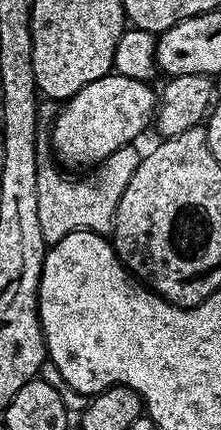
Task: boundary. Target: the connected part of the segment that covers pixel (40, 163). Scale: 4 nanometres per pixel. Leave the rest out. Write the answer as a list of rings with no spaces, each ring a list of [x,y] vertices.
[[[39,130],[35,141],[35,159],[37,160],[37,210],[38,223],[45,244],[53,245],[76,230],[90,229],[92,233],[109,236],[113,229],[113,220],[122,192],[137,170],[142,156],[135,144],[123,145],[97,166],[86,179],[78,182],[62,179],[61,168],[57,165],[52,150],[51,134]]]

